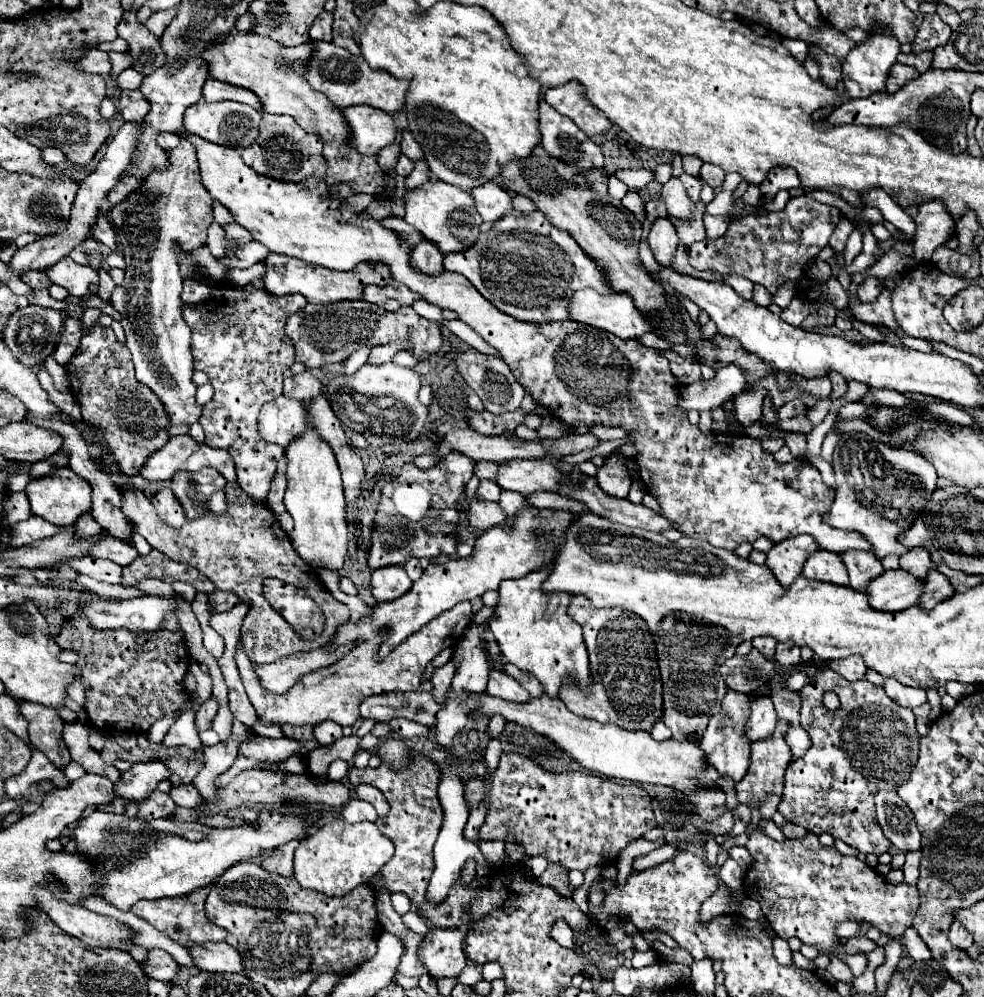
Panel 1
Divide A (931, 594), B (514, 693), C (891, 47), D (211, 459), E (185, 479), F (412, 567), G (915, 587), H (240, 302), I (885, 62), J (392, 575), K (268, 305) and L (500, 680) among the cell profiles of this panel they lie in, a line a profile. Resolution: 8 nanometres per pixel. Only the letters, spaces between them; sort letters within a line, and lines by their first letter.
A
B L
C I
D
E
F
G
H K
J

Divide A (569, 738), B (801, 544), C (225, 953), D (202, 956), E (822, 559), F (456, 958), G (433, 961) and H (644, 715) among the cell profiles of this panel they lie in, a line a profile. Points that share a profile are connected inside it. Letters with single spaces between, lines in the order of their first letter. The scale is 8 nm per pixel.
A
B
C D
E
F G
H

